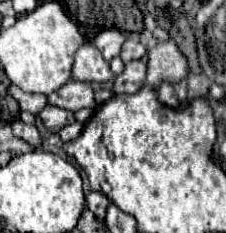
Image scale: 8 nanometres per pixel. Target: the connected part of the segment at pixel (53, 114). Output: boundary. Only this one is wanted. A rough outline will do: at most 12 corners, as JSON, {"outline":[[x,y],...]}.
{"outline":[[46,105],[40,111],[44,125],[58,133],[74,123],[74,113]]}

